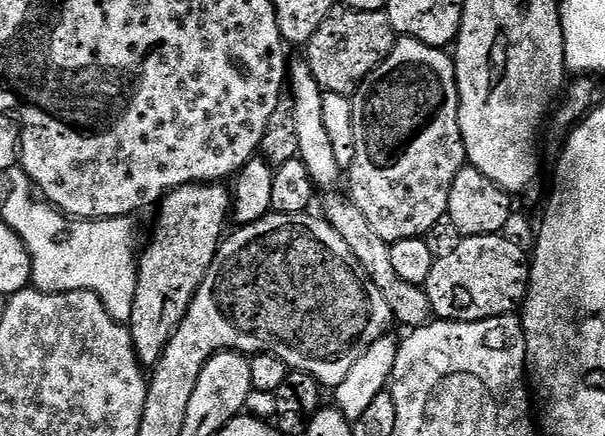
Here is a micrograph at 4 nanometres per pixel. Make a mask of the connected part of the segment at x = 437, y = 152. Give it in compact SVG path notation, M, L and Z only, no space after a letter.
M410 36L395 39L394 48L388 54L388 58L384 58L384 62L380 62L380 66L376 66L376 70L372 70L363 78L362 83L358 85L358 89L354 92L350 105L352 106L352 127L356 129L356 158L352 158L352 166L348 169L348 176L350 176L348 195L350 201L358 207L360 214L364 214L364 218L368 218L372 230L376 230L376 234L380 234L380 238L384 238L384 242L392 245L405 240L429 237L429 232L441 220L443 223L447 219L448 194L452 190L452 182L456 182L456 174L460 174L460 170L467 167L468 164L464 142L460 134L458 79L456 78L451 53L441 48L428 46L424 42L412 39Z

